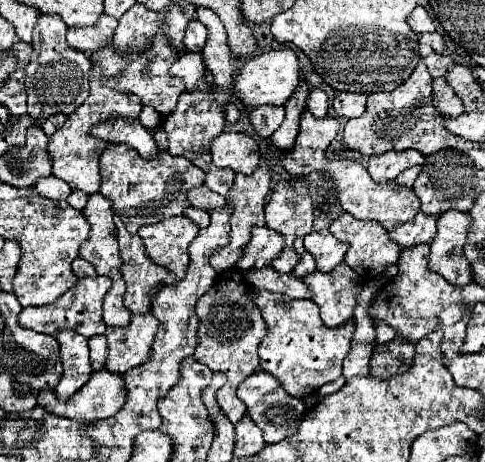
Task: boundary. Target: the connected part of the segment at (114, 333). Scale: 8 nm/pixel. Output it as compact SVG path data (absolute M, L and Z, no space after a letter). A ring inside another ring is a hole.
M153 312L131 314L131 324L127 328L109 328L105 332L109 344L107 370L125 374L127 370L147 362L151 358L151 346L157 330L159 322Z

